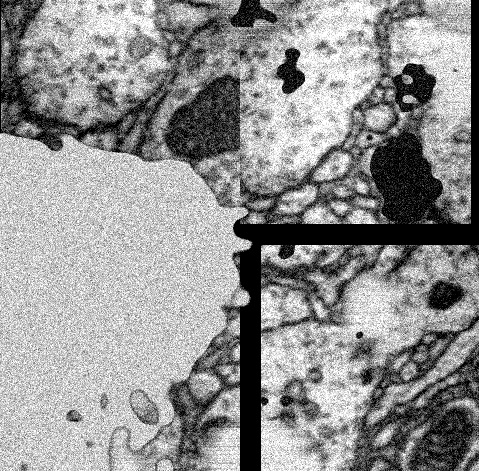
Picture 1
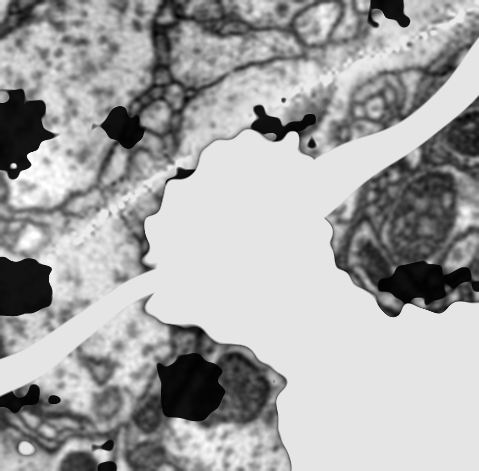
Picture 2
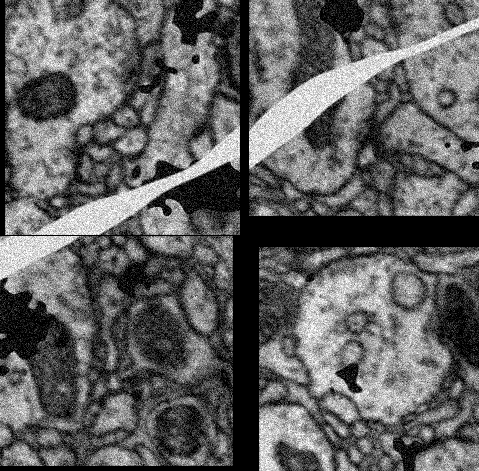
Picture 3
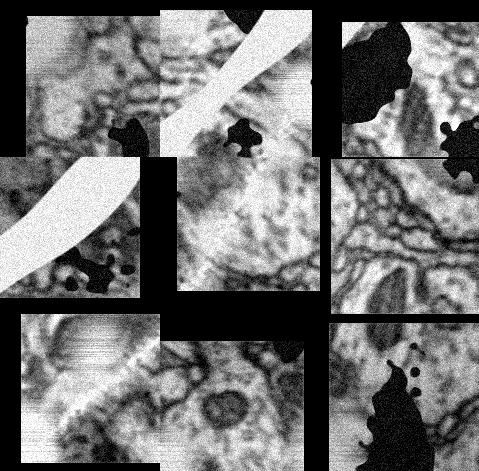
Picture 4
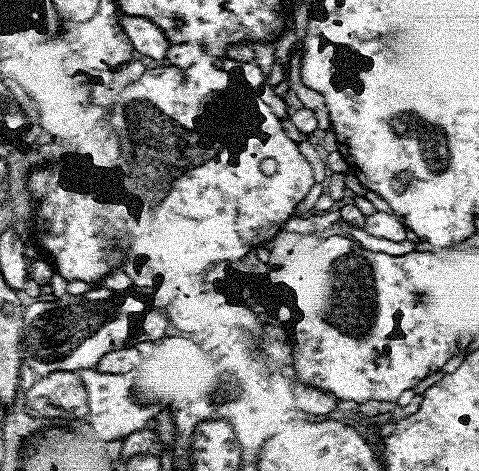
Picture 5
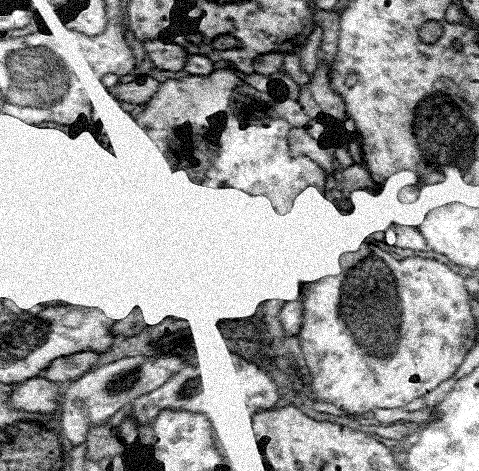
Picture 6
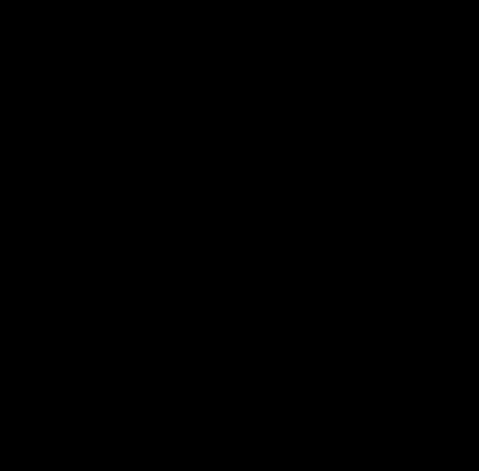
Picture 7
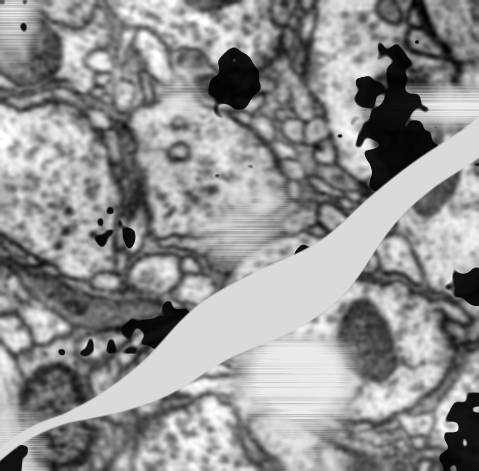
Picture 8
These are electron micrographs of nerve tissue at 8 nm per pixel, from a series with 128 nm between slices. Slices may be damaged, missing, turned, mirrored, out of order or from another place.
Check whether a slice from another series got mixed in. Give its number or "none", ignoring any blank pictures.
none

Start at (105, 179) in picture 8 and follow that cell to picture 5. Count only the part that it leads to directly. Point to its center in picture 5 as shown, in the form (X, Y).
(78, 227)

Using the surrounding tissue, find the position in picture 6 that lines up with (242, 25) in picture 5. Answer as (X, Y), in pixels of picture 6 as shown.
(265, 27)

